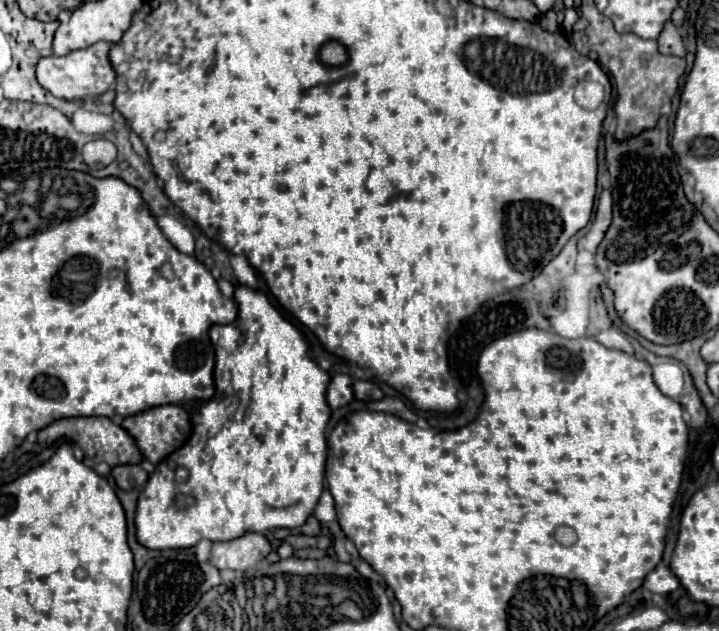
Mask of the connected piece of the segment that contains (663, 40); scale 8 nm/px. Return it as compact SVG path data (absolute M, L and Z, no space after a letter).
M666 20L664 30L660 32L660 38L658 38L658 46L660 46L662 54L672 54L672 56L684 56L686 54L682 36L680 36L678 28L672 24L672 20Z

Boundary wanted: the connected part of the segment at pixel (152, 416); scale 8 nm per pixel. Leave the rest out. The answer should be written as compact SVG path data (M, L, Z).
M166 404L166 406L156 406L156 408L150 408L146 412L140 412L140 414L134 414L134 416L128 416L122 420L122 426L134 436L138 448L142 450L144 458L150 460L152 464L158 464L162 462L168 454L172 454L178 446L184 446L186 440L190 438L192 434L192 424L190 424L190 416L188 412L178 406L178 404Z

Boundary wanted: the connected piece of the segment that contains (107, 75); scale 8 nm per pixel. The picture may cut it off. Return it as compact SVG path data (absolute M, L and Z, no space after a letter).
M96 42L96 44L88 46L88 48L72 50L66 56L48 56L48 58L42 58L38 62L38 66L36 66L36 78L38 78L40 86L46 88L56 98L76 100L76 98L100 96L116 80L116 74L110 68L108 50L110 50L108 42Z

